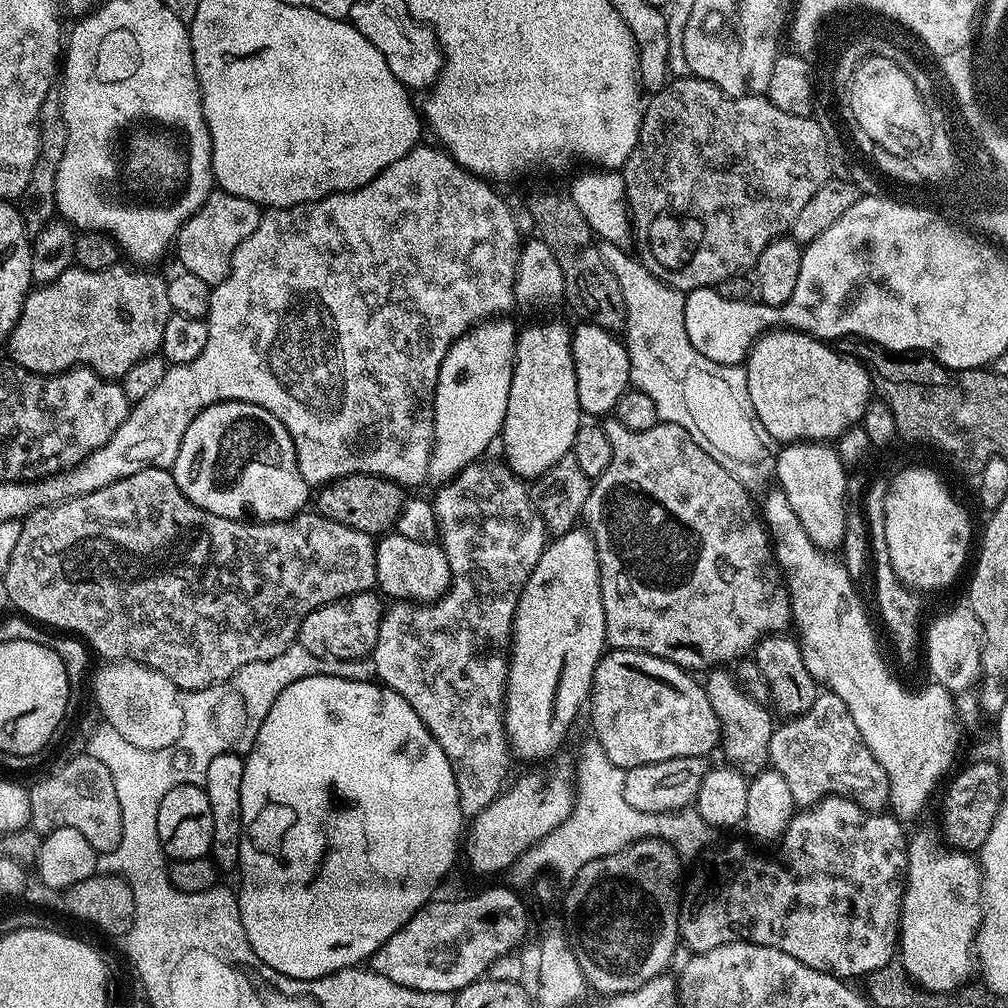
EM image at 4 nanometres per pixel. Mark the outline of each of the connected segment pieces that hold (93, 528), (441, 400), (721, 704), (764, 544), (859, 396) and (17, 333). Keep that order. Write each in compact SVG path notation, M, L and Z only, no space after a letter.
M147 468L138 474L115 480L102 490L75 496L72 500L53 504L50 508L40 508L25 516L19 528L20 533L17 534L16 541L12 544L12 553L8 556L8 569L2 576L8 603L17 613L49 629L75 634L95 655L97 652L104 656L100 658L105 661L133 660L135 664L144 664L158 670L166 674L166 678L170 678L177 689L184 692L196 692L199 688L209 688L211 684L221 684L250 662L278 658L282 650L297 643L300 623L306 618L306 614L318 610L324 604L353 596L356 592L371 592L376 588L377 541L362 530L350 530L350 526L342 526L342 522L334 522L315 510L299 512L290 520L271 522L222 518L189 502L177 486L171 471L166 468Z
M489 318L469 328L463 336L452 343L440 367L440 377L436 383L434 398L434 438L428 467L428 480L443 486L453 480L462 469L477 463L480 456L492 443L497 443L504 430L506 402L510 398L512 366L516 362L516 338L518 328L508 318Z
M712 670L707 676L708 681L705 679L702 687L706 690L710 698L710 706L714 706L714 714L720 723L719 747L722 752L724 748L724 756L728 759L725 761L745 778L757 776L770 764L768 751L774 731L773 713L765 705L745 695L731 671Z
M608 418L603 421L602 427L606 438L610 438L610 466L606 466L601 476L595 477L584 503L582 524L592 537L598 560L607 643L612 648L629 648L635 652L657 656L666 662L674 662L685 670L712 670L747 657L766 636L787 633L792 624L792 603L788 597L788 585L784 583L780 566L772 551L768 529L758 515L757 505L756 508L752 505L753 497L748 489L740 485L738 478L734 478L730 470L722 470L722 466L714 462L711 452L698 446L698 442L694 442L694 438L690 438L690 434L682 430L682 426L661 422L650 430L626 430L622 422Z
M772 330L765 333L753 344L746 367L754 414L758 414L762 426L766 426L766 430L770 430L772 437L781 445L839 440L844 432L863 421L864 411L874 396L872 377L860 361L844 355L831 343L808 336L804 332Z
M120 262L106 270L86 270L73 266L62 274L62 278L33 287L24 300L14 330L7 338L6 347L12 355L9 357L20 367L43 376L54 376L58 372L82 367L105 378L121 378L135 363L157 355L162 330L166 330L166 322L174 314L170 306L168 280L155 276L152 270L132 268L123 268Z

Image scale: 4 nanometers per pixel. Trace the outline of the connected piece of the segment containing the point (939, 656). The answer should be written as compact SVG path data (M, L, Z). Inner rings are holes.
M967 606L952 608L944 612L932 625L926 628L926 660L928 656L928 672L935 683L941 684L953 694L964 692L981 679L980 663L984 646L982 622Z

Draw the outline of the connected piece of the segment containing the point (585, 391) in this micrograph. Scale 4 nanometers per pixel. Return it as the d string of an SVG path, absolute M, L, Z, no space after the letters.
M577 323L572 333L572 358L578 382L578 402L581 413L588 418L604 418L615 409L618 398L630 387L628 349L613 333L593 324Z

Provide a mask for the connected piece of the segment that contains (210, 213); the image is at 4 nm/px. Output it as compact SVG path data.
M213 190L204 205L188 219L174 241L174 253L180 259L179 267L185 272L202 278L202 282L217 285L230 274L234 250L258 230L262 215L261 205L250 198L238 198L229 192Z

